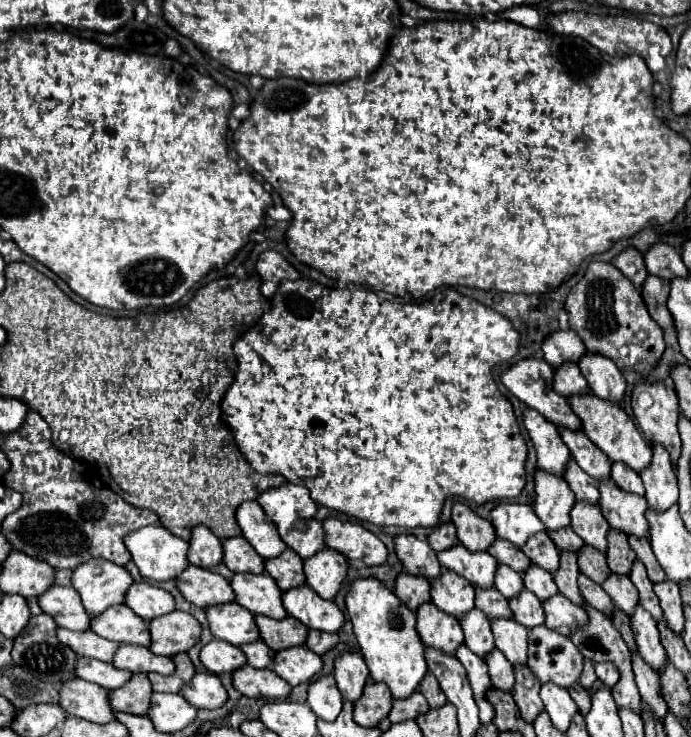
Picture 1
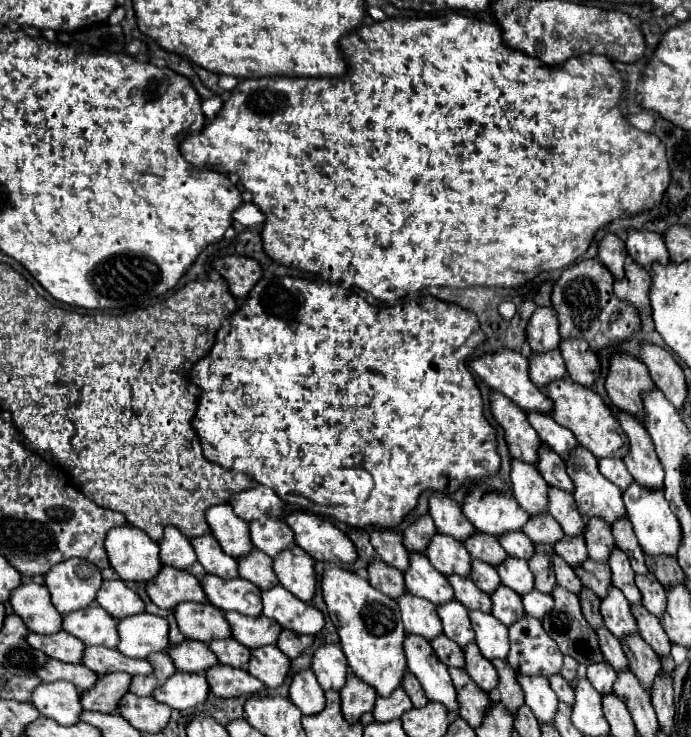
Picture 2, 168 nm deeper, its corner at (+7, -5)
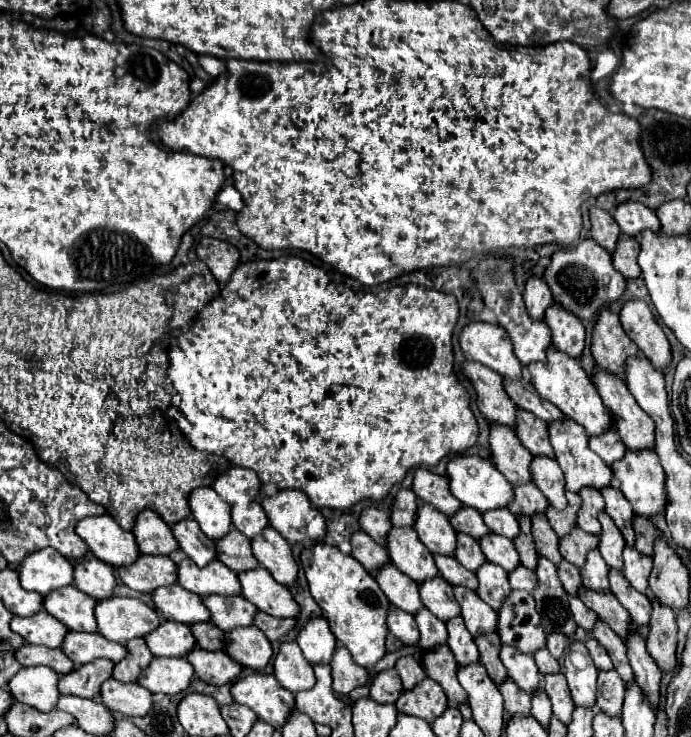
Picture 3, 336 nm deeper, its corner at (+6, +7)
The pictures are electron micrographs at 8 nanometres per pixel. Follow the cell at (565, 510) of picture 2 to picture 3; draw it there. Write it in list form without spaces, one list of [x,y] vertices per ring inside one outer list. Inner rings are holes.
[[[533,456],[529,472],[537,488],[545,494],[547,502],[557,510],[565,508],[565,478],[559,464],[549,456]]]

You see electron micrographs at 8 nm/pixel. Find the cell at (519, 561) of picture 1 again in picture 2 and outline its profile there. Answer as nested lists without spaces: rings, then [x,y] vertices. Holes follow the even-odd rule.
[[[476,532],[474,536],[470,536],[464,542],[464,546],[468,548],[468,552],[470,552],[472,558],[488,562],[492,566],[500,566],[508,558],[508,554],[504,552],[504,548],[500,546],[500,542],[494,536],[484,536],[480,532]]]

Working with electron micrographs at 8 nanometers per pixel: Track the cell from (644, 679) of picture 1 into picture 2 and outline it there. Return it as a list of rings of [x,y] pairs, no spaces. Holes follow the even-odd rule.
[[[598,628],[596,630],[598,636],[600,636],[600,646],[602,646],[602,652],[606,656],[606,660],[612,664],[612,668],[616,672],[626,672],[630,670],[630,662],[622,650],[622,644],[620,640],[616,640],[616,636],[612,636],[612,632],[608,632],[608,628]]]

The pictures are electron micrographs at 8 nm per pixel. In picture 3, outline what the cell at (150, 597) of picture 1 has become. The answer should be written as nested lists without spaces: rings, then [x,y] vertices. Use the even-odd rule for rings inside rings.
[[[87,558],[87,562],[77,562],[73,566],[73,586],[95,600],[109,598],[115,586],[113,568],[95,558]]]

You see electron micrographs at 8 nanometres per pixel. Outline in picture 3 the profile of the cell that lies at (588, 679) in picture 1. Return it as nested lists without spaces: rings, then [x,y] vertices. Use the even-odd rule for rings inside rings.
[[[551,632],[551,634],[547,634],[547,650],[551,652],[551,656],[561,658],[561,656],[565,654],[565,648],[567,648],[565,634],[561,634],[561,632]]]

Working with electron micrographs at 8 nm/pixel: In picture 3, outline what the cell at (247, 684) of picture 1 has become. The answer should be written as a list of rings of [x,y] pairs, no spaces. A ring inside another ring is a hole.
[[[193,648],[193,652],[187,654],[189,664],[195,670],[195,676],[199,676],[207,684],[227,684],[241,672],[241,664],[231,660],[223,650],[221,652],[209,652],[201,648]]]

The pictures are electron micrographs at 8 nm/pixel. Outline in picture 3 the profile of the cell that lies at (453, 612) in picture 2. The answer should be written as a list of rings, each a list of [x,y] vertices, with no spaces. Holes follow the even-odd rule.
[[[441,576],[421,582],[419,596],[421,596],[423,606],[431,610],[439,620],[449,620],[459,614],[457,602],[453,600],[453,586]]]

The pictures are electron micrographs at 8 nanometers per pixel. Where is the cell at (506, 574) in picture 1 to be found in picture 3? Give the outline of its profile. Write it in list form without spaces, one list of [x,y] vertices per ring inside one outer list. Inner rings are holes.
[[[459,532],[457,534],[457,548],[455,548],[455,558],[459,564],[463,564],[467,570],[475,570],[481,562],[485,562],[485,556],[477,544],[475,538]]]

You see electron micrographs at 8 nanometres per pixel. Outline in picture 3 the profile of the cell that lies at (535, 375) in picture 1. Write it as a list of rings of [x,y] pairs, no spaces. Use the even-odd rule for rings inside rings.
[[[467,324],[459,334],[459,346],[467,360],[481,362],[501,376],[521,376],[521,362],[513,356],[509,334],[497,324]]]

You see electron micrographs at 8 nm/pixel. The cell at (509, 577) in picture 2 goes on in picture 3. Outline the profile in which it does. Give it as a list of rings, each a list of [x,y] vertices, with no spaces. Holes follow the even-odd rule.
[[[489,532],[487,536],[479,538],[479,546],[481,546],[481,552],[485,554],[485,558],[489,562],[499,564],[507,572],[519,564],[519,554],[517,554],[513,542],[505,536]]]

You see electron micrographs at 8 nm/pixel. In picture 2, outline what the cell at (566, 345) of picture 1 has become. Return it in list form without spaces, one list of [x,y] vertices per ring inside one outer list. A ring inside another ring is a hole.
[[[538,308],[528,322],[528,344],[534,354],[544,354],[560,348],[562,336],[558,332],[556,312],[552,308]]]

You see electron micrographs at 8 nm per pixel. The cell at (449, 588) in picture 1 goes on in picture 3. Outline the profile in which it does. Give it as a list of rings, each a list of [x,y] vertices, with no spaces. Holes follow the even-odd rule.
[[[393,526],[387,534],[387,554],[391,562],[415,582],[439,574],[433,564],[433,554],[425,548],[413,528]]]

